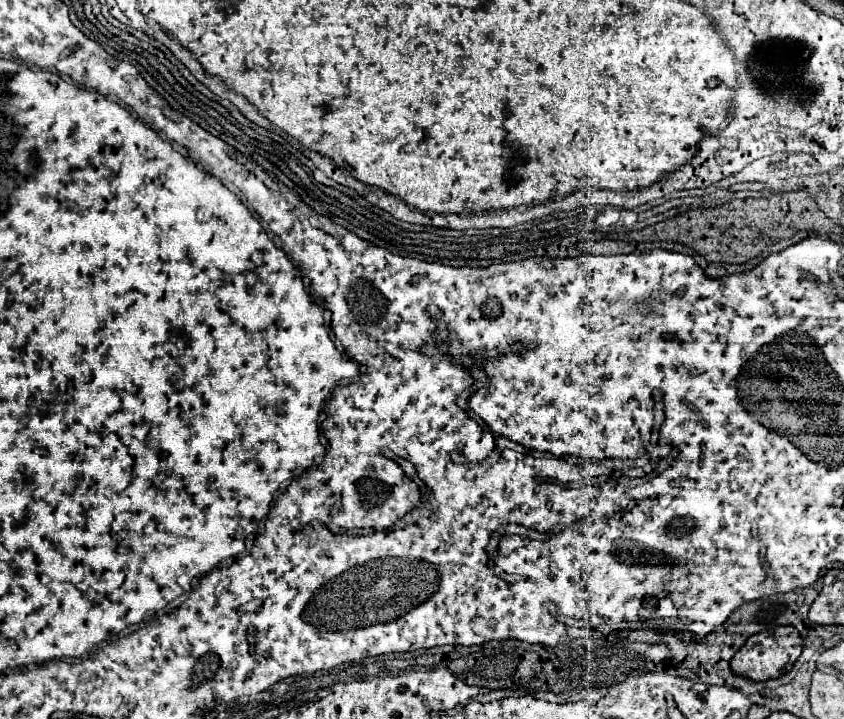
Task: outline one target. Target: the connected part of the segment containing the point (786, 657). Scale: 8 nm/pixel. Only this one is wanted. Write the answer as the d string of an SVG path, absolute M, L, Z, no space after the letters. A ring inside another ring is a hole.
M777 626L771 630L763 630L759 634L753 634L743 648L731 658L731 670L735 674L747 676L755 682L779 678L783 672L789 672L795 664L795 660L801 656L801 636L793 626Z

